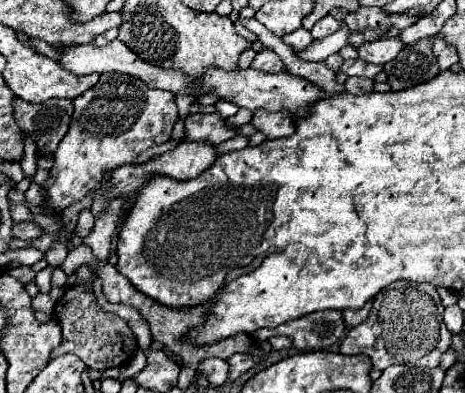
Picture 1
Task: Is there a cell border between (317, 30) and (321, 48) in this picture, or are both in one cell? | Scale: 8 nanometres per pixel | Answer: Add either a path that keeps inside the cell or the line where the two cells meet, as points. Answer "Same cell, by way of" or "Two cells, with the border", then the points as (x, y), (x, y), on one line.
Two cells, with the border (313, 40), (323, 39), (324, 37), (330, 36), (332, 33), (335, 33), (341, 27), (341, 22)

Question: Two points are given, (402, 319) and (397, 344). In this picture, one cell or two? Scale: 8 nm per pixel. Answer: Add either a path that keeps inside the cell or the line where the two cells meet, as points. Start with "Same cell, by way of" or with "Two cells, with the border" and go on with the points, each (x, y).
Same cell, by way of (398, 332)

